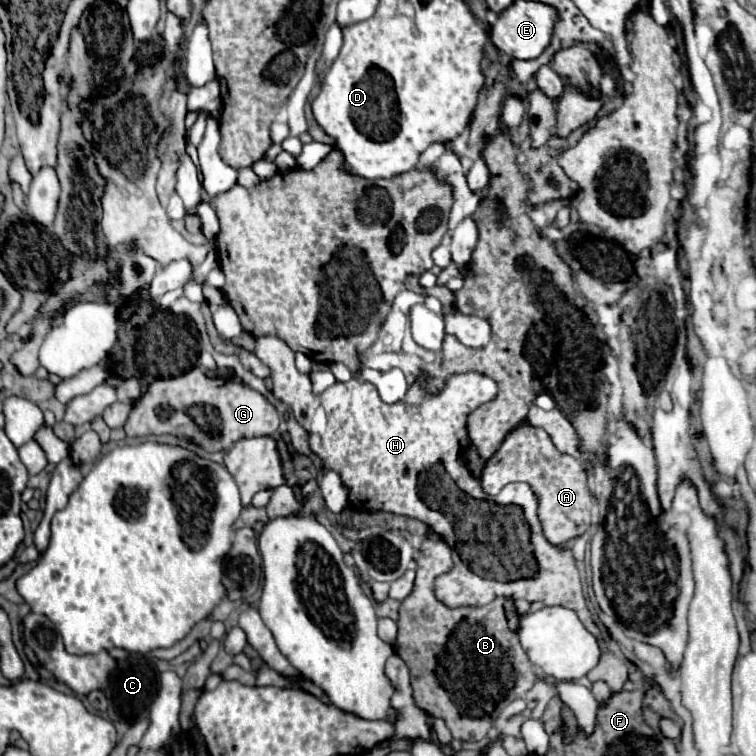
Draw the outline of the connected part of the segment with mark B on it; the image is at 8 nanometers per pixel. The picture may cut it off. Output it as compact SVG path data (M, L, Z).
M424 539L418 551L416 591L402 601L396 653L410 669L414 703L444 719L458 741L482 741L498 713L526 693L536 673L518 641L518 621L510 621L502 599L486 607L450 609L434 597L434 579L452 567L452 551L442 539Z

